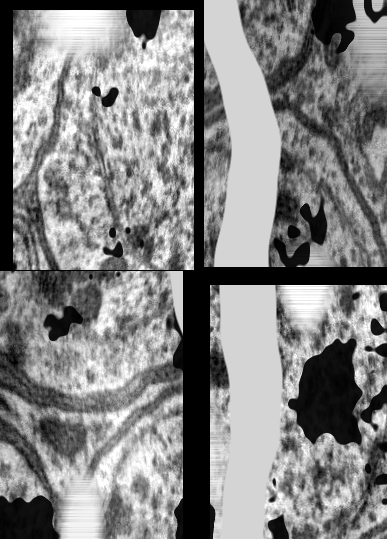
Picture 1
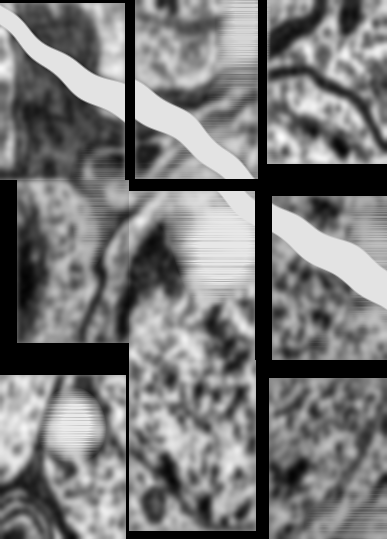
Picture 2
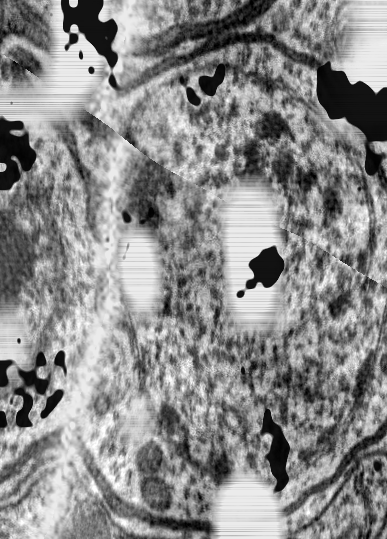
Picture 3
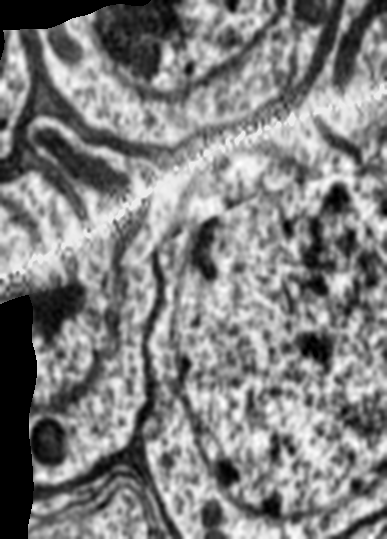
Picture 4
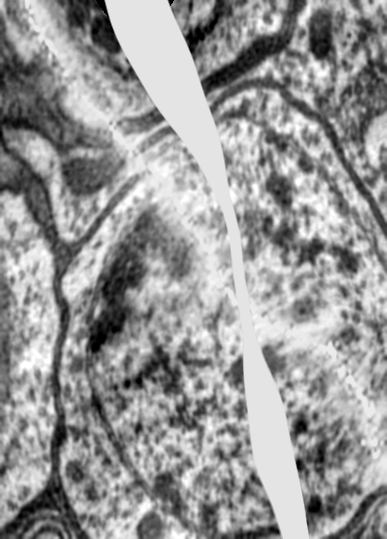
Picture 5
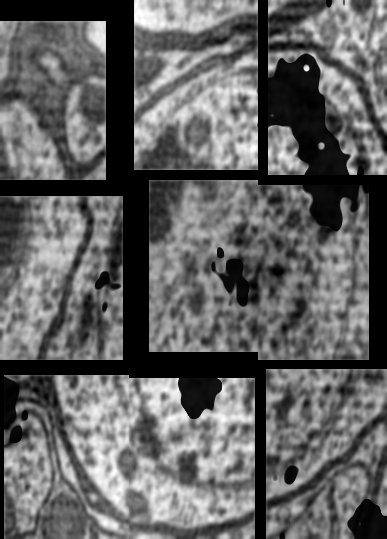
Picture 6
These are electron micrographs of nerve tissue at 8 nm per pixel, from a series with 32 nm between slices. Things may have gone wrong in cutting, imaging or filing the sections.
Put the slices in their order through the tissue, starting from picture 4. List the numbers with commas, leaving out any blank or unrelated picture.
4, 3, 1, 5, 6, 2

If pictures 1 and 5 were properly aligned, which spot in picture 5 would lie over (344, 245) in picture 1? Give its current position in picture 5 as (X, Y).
(346, 227)

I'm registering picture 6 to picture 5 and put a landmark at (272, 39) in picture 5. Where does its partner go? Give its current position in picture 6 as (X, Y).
(316, 2)

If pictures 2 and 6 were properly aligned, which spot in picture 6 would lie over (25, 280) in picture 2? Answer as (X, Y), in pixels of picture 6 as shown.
(6, 220)

